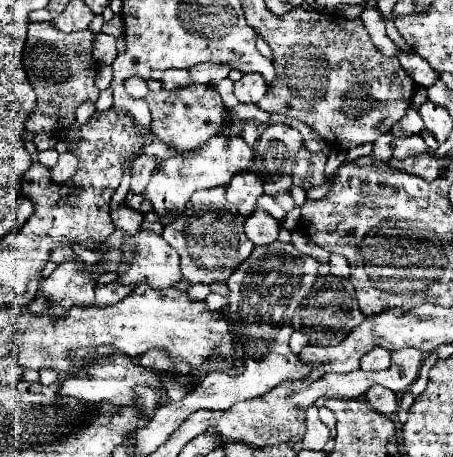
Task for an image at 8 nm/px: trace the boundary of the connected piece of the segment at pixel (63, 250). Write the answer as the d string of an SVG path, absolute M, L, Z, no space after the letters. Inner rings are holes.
M58 245L50 255L50 261L54 261L56 265L58 263L66 263L66 259L78 259L78 263L82 263L82 259L72 251L70 245Z

